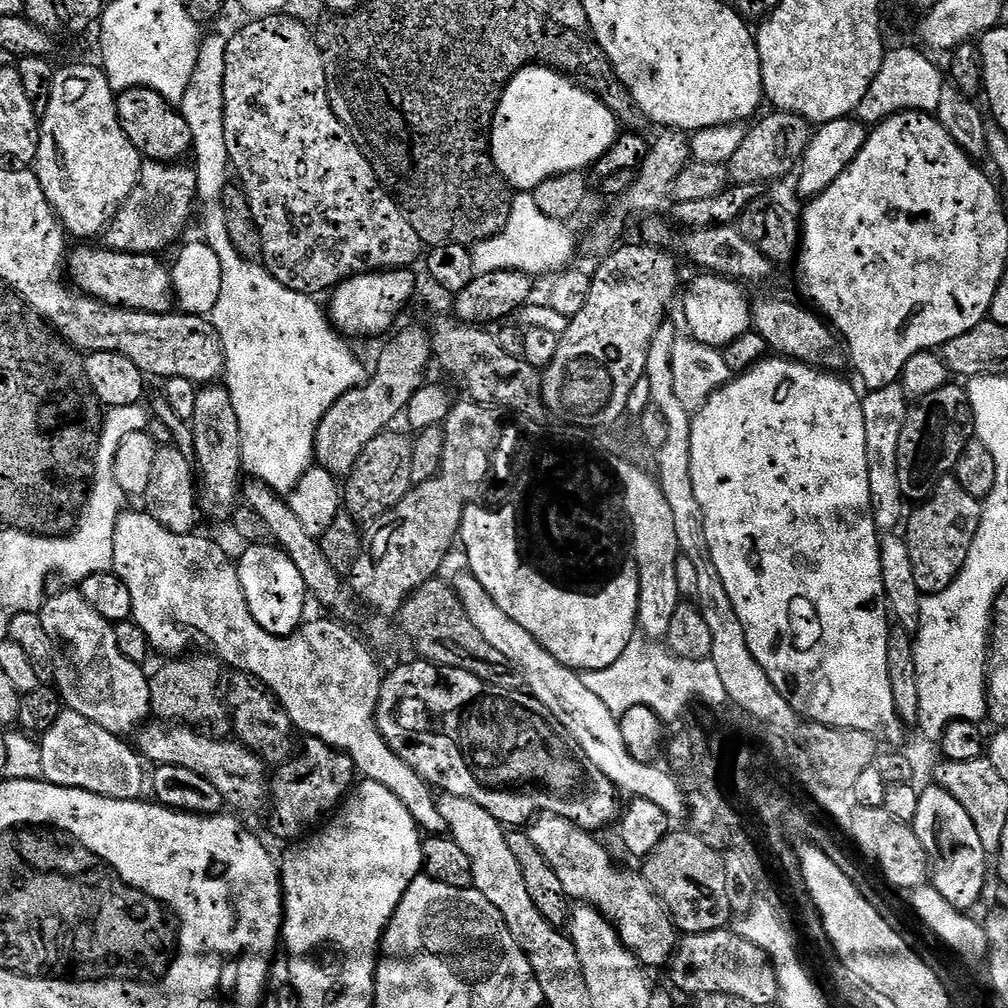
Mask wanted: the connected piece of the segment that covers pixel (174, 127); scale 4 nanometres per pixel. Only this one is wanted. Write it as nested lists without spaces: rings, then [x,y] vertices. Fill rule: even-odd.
[[[142,87],[126,89],[117,95],[116,109],[126,138],[130,138],[145,161],[176,162],[192,152],[192,135],[190,126],[186,126],[186,118],[162,94]]]

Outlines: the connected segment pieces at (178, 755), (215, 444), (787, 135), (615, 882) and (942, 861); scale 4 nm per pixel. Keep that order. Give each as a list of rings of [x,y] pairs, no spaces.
[[[148,722],[135,733],[134,747],[149,765],[183,766],[194,770],[222,794],[229,809],[252,812],[266,804],[266,765],[256,753],[235,739],[215,740],[212,736],[199,736],[192,726],[169,726],[164,722]]]
[[[223,383],[205,384],[194,398],[194,414],[190,421],[196,451],[195,471],[198,473],[198,508],[212,520],[231,521],[238,507],[236,491],[240,488],[240,431],[232,399]]]
[[[772,110],[769,113],[769,116],[761,115],[751,125],[753,128],[749,127],[745,131],[738,150],[728,160],[726,167],[728,179],[732,184],[771,185],[771,180],[780,180],[783,176],[790,175],[791,172],[793,175],[800,161],[804,159],[804,152],[812,140],[813,125],[798,114],[779,110]]]
[[[543,813],[527,825],[526,833],[538,854],[550,862],[550,870],[558,874],[558,882],[562,882],[562,890],[569,901],[597,908],[615,928],[626,950],[632,952],[645,969],[663,969],[669,963],[678,943],[678,929],[643,875],[636,873],[635,876],[632,872],[616,868],[607,850],[596,844],[593,833],[566,818]]]
[[[938,786],[924,788],[918,798],[918,814],[912,823],[912,829],[918,834],[918,842],[922,842],[922,850],[928,855],[928,875],[934,890],[942,894],[951,906],[959,910],[972,910],[984,892],[984,879],[990,876],[990,856],[985,852],[982,841],[978,839],[978,830],[974,830],[974,822],[970,822],[970,814],[962,810],[962,806],[946,790]]]

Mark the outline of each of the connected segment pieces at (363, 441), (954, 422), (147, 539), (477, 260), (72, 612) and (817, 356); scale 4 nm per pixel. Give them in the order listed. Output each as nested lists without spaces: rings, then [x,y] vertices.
[[[412,324],[409,328],[404,328],[400,333],[397,334],[396,337],[393,338],[392,341],[389,342],[388,345],[385,346],[384,349],[380,352],[380,361],[376,364],[376,369],[371,369],[370,375],[365,379],[363,385],[359,388],[355,388],[354,390],[350,390],[346,394],[342,394],[342,398],[338,398],[334,402],[334,406],[330,411],[324,415],[324,417],[320,420],[320,423],[316,425],[316,449],[314,451],[314,460],[317,465],[321,468],[325,468],[326,471],[331,472],[333,476],[340,478],[343,477],[349,470],[352,468],[354,462],[358,460],[358,454],[362,454],[362,450],[366,450],[366,446],[370,442],[374,442],[374,438],[378,438],[378,434],[382,434],[383,432],[389,431],[393,427],[392,420],[401,419],[402,413],[407,409],[408,403],[410,402],[410,398],[414,398],[414,394],[418,394],[418,390],[423,388],[426,383],[426,377],[424,375],[428,372],[428,363],[431,365],[433,363],[434,357],[432,354],[432,340],[427,331],[424,332],[419,328],[418,325]]]
[[[955,383],[944,384],[938,390],[934,390],[934,394],[926,394],[909,407],[906,426],[902,426],[902,438],[898,438],[898,486],[902,486],[905,501],[927,500],[936,489],[936,483],[955,469],[962,450],[968,441],[973,439],[974,425],[968,389],[961,385],[959,388]]]
[[[129,510],[121,511],[120,515],[116,517],[116,525],[114,526],[114,558],[112,559],[112,571],[115,572],[116,577],[122,582],[126,582],[126,590],[130,590],[130,602],[132,603],[132,619],[142,630],[142,633],[148,639],[149,645],[153,649],[156,648],[160,652],[168,652],[164,654],[176,654],[181,651],[180,648],[180,624],[184,628],[189,628],[194,635],[204,635],[204,640],[209,644],[211,651],[225,665],[229,664],[229,669],[248,672],[251,676],[257,676],[259,680],[268,687],[276,696],[276,701],[280,703],[284,713],[292,720],[293,729],[297,733],[305,732],[305,737],[321,740],[330,745],[331,748],[337,748],[339,752],[344,752],[352,759],[352,764],[355,766],[357,773],[365,780],[373,780],[382,786],[386,786],[386,790],[390,790],[390,794],[394,794],[398,798],[398,802],[402,802],[402,806],[406,806],[406,810],[410,810],[410,814],[416,819],[417,825],[425,833],[428,834],[444,834],[447,833],[448,827],[446,822],[442,822],[442,814],[438,814],[436,809],[436,800],[433,793],[430,791],[427,784],[421,776],[414,770],[410,770],[410,766],[406,762],[402,762],[400,758],[392,750],[390,750],[388,743],[382,738],[382,734],[376,726],[376,699],[380,693],[380,681],[382,679],[382,671],[376,665],[376,660],[373,649],[369,647],[363,639],[360,640],[348,628],[343,628],[340,624],[335,624],[332,620],[312,620],[301,623],[300,627],[289,636],[272,636],[266,630],[262,630],[262,626],[258,626],[258,622],[254,622],[254,614],[250,614],[250,606],[246,606],[246,598],[240,589],[240,579],[236,573],[236,564],[215,544],[212,540],[207,540],[201,534],[189,534],[183,536],[182,534],[174,534],[170,530],[166,530],[160,523],[154,519],[147,510],[140,510],[140,512],[128,512]]]
[[[513,195],[510,218],[503,230],[480,244],[471,245],[474,270],[482,274],[490,274],[494,270],[514,270],[525,272],[533,278],[539,278],[543,272],[556,274],[573,263],[572,236],[568,228],[569,225],[563,220],[546,218],[546,214],[538,210],[532,195]]]
[[[79,590],[51,596],[52,593],[38,611],[46,634],[54,641],[58,657],[54,684],[67,711],[82,714],[82,718],[90,718],[102,730],[110,730],[121,738],[135,733],[149,719],[152,710],[149,673],[122,654],[113,625],[82,598]]]
[[[764,296],[761,300],[753,299],[750,304],[751,331],[762,334],[769,349],[777,357],[796,360],[799,364],[833,374],[843,373],[845,371],[843,368],[847,369],[850,361],[841,337],[815,311],[803,303],[800,304],[794,304],[790,300],[779,300],[776,296]]]

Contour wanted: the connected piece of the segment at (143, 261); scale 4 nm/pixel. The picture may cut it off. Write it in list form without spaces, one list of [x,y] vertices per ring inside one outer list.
[[[99,246],[100,248],[76,248],[73,247],[66,257],[66,276],[70,281],[71,287],[75,288],[77,292],[83,292],[85,296],[93,296],[95,300],[100,300],[103,304],[108,304],[112,308],[128,308],[131,312],[153,312],[159,316],[171,313],[174,308],[174,295],[172,287],[172,274],[169,265],[163,264],[160,261],[161,257],[156,254],[149,254],[147,252],[116,252],[107,246]]]

